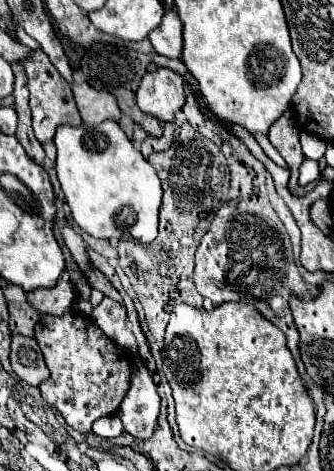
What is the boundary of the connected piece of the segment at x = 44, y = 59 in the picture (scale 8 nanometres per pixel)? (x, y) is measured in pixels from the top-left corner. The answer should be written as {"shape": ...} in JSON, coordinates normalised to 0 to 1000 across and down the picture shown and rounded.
{"shape":[[[96,104],[96,125],[66,125],[54,130],[84,163],[84,193],[90,193],[90,236],[96,236],[96,261],[102,261],[102,282],[120,304],[156,299],[168,270],[174,265],[210,265],[210,270],[240,270],[246,253],[234,240],[234,227],[222,219],[222,202],[210,180],[180,163],[168,142],[156,142],[144,117],[132,117],[132,104]]]}

